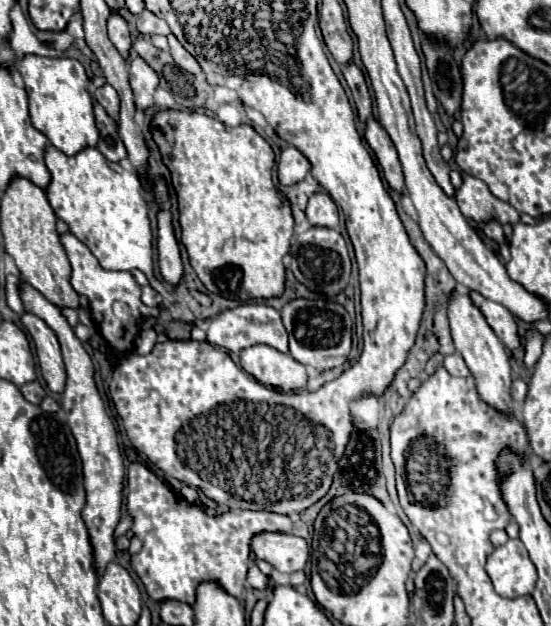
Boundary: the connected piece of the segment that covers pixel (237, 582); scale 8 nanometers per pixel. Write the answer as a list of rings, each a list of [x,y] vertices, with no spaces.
[[[130,462],[128,464],[128,496],[126,496],[126,512],[132,518],[132,532],[142,540],[142,550],[132,556],[132,568],[140,576],[140,580],[146,586],[148,596],[154,602],[164,600],[178,600],[194,606],[196,588],[202,582],[214,582],[222,586],[230,596],[238,598],[244,604],[244,582],[248,574],[248,560],[250,560],[250,542],[254,534],[262,532],[292,532],[292,520],[282,514],[274,512],[252,512],[252,510],[238,510],[238,512],[226,512],[220,516],[208,516],[204,510],[200,510],[196,504],[186,502],[180,494],[172,492],[150,468],[146,468],[142,462]]]

